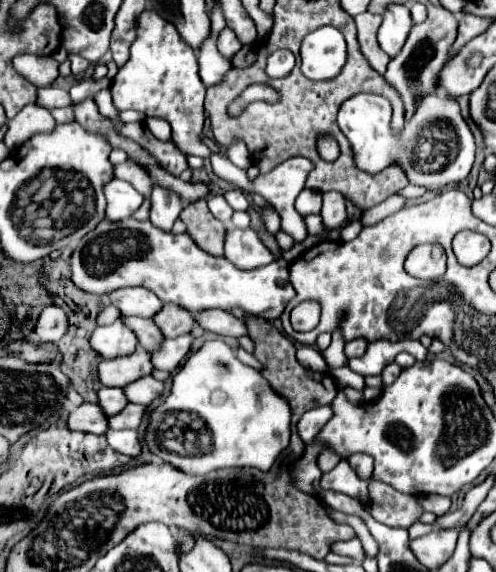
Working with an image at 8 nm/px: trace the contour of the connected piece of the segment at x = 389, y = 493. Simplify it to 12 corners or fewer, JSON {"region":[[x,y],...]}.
{"region":[[371,481],[377,521],[409,527],[423,513],[416,496]]}

